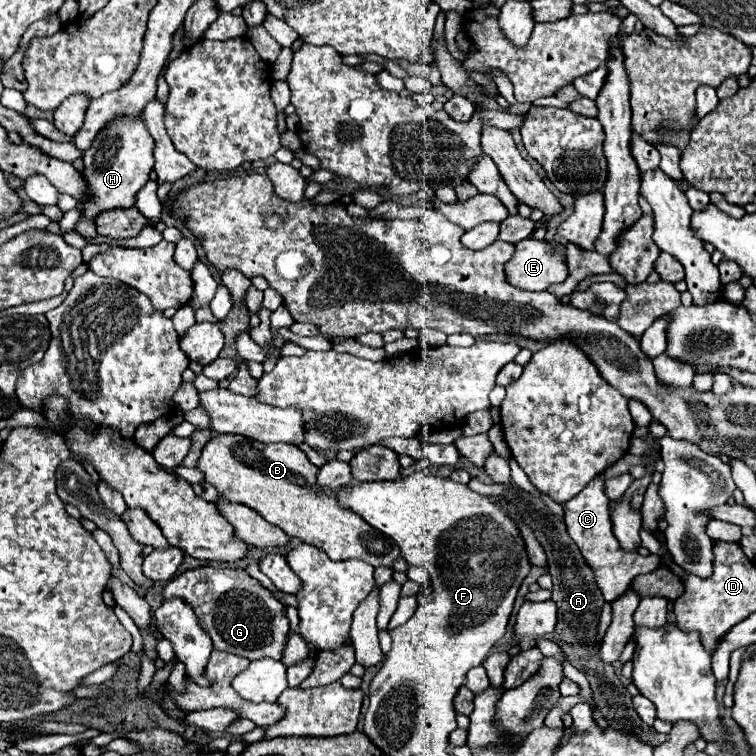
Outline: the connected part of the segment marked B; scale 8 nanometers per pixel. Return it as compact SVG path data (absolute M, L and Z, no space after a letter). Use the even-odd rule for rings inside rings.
M215 434L203 448L201 458L197 462L197 468L205 474L205 480L213 484L219 494L229 502L239 502L249 508L255 508L267 522L279 526L285 534L299 538L303 542L309 542L311 546L317 546L323 550L331 560L349 560L357 558L363 562L369 562L371 566L391 566L401 554L399 548L389 536L377 532L373 526L369 526L361 516L349 512L347 508L341 508L337 504L337 492L329 488L317 488L317 472L319 468L313 466L305 452L301 452L297 446L289 444L263 444L257 440L249 440L245 436L235 434Z

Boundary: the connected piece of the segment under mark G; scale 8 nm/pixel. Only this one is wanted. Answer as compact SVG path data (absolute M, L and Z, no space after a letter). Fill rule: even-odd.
M211 566L187 570L165 586L163 596L165 598L179 596L193 606L199 624L211 636L215 650L237 654L249 660L259 660L265 656L273 660L281 660L289 634L289 620L285 616L285 606L279 600L275 600L273 594L269 594L269 590L265 590L245 570L211 568ZM197 582L209 584L209 596L207 596L209 600L205 598L205 616L203 616L203 600L193 592Z

